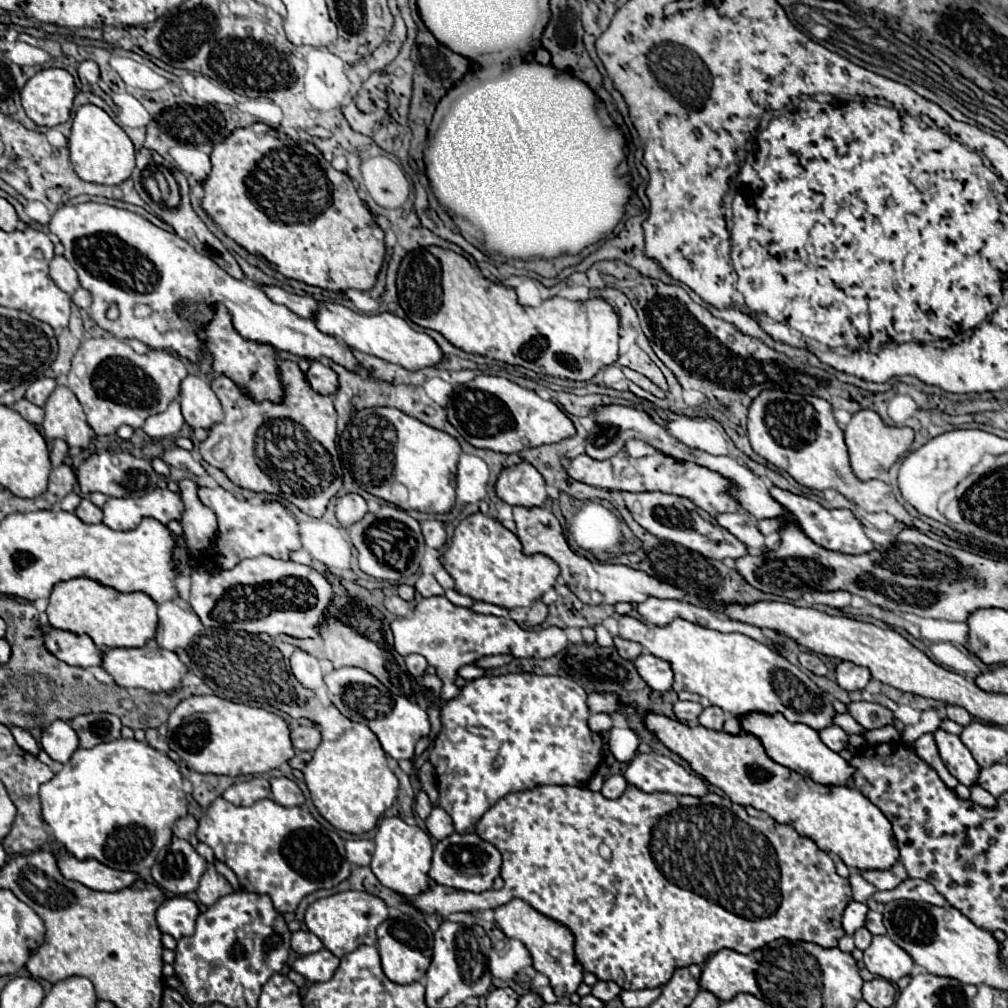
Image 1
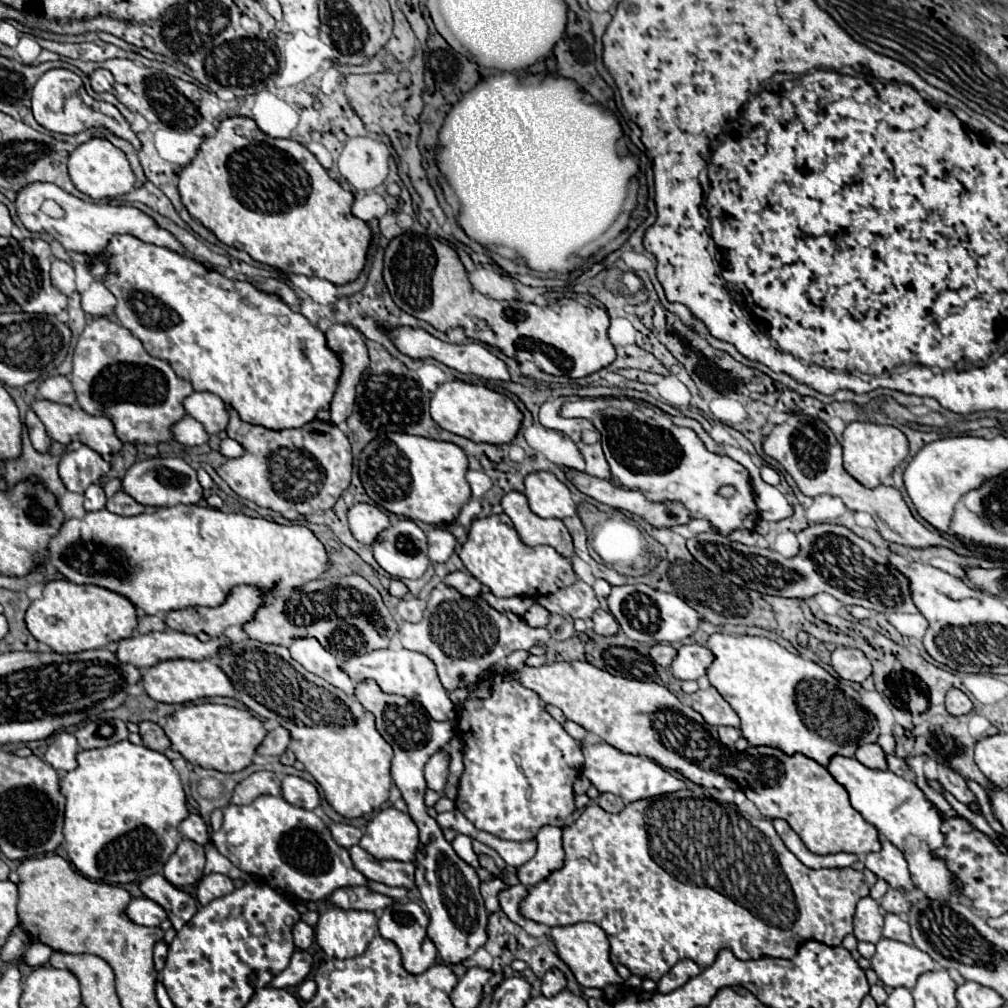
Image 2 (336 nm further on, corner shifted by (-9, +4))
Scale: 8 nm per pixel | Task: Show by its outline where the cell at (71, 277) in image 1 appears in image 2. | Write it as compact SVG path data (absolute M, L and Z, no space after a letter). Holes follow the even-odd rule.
M54 259L52 261L52 269L50 269L50 279L52 279L52 285L62 291L64 295L70 295L76 291L76 283L74 283L74 269L64 263L64 261L58 261Z

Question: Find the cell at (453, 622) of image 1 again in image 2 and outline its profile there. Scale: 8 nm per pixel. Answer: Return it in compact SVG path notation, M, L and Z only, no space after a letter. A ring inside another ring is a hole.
M440 583L424 611L424 619L416 625L402 623L402 645L410 651L424 653L436 665L438 677L446 691L474 683L490 665L506 665L506 657L516 649L530 649L532 645L546 645L548 629L532 629L514 613L500 613L492 609L482 597L464 597L454 587Z

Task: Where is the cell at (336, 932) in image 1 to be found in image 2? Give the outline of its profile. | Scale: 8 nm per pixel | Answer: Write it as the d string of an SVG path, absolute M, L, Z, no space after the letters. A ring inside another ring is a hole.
M330 907L320 915L316 941L330 957L358 957L376 935L376 921L376 915L370 911L342 911Z

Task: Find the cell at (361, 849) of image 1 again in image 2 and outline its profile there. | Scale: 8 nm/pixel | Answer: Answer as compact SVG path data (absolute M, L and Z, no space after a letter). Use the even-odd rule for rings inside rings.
M328 821L328 827L330 827L330 833L334 835L334 841L336 841L340 847L346 847L346 849L350 849L352 845L356 845L358 839L362 837L362 831L356 829L354 825Z

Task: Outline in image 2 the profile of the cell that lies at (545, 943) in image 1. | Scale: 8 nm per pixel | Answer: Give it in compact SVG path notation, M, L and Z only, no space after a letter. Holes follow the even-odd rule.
M576 923L568 927L554 927L552 939L556 941L560 959L572 969L576 981L582 987L598 987L604 989L608 985L624 985L624 979L616 973L610 961L610 943L606 933L594 923Z

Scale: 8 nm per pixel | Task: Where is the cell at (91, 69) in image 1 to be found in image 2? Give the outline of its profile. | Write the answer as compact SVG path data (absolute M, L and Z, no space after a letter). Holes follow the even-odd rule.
M96 69L94 71L94 75L90 77L90 85L92 85L92 89L96 91L96 93L102 93L102 91L110 91L112 87L110 87L110 71L106 71L106 69Z

